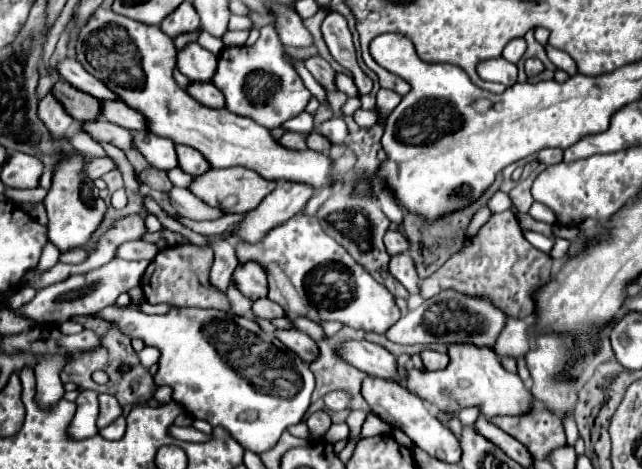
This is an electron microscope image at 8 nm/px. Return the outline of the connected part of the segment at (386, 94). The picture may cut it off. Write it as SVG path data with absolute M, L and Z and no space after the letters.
M379 90L377 92L377 110L381 112L381 124L385 124L385 118L389 116L389 112L393 112L393 108L401 102L401 96L391 92L391 90Z

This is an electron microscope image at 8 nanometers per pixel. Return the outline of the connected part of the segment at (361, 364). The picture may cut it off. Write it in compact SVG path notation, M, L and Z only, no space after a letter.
M361 340L361 342L343 342L339 348L339 354L359 370L367 372L369 376L375 378L389 378L389 380L399 380L397 378L397 358L385 350L379 344Z

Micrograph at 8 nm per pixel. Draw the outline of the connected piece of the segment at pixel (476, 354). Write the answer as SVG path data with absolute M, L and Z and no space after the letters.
M471 342L448 344L449 366L439 372L421 374L416 368L409 369L407 388L421 398L429 400L445 412L455 412L467 406L481 406L483 414L523 414L531 406L531 394L517 374L507 372L501 366L499 356L489 346L475 346Z

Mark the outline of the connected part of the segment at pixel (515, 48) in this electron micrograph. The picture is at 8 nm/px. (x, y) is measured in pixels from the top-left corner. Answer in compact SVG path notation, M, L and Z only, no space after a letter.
M515 38L515 40L511 40L511 42L505 46L503 58L509 60L509 62L513 62L513 64L517 64L517 62L521 60L521 56L525 54L525 48L527 48L525 40L523 40L523 38Z

